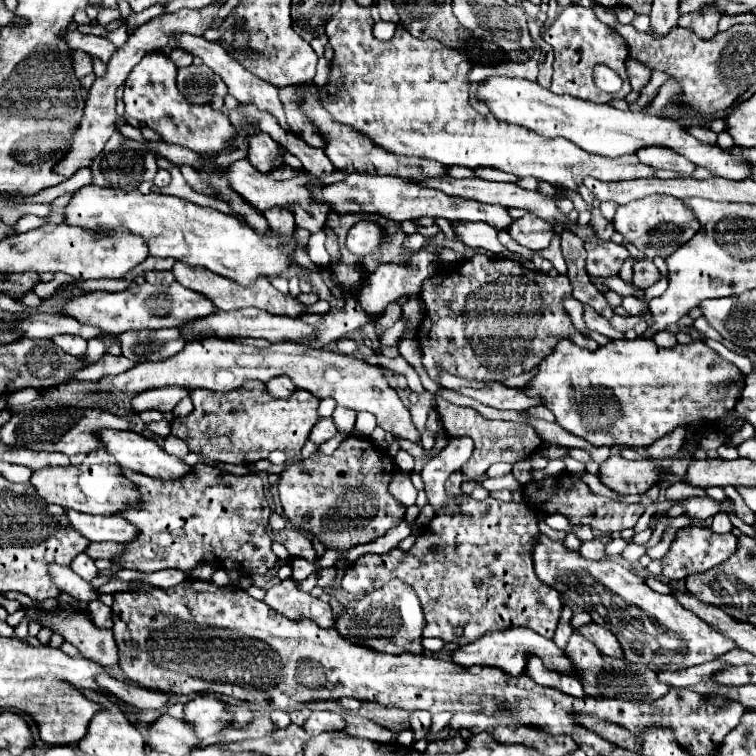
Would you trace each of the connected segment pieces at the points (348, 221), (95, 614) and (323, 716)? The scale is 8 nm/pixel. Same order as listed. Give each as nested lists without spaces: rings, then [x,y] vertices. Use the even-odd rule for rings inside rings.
[[[330,213],[330,217],[328,217],[328,225],[330,225],[330,229],[338,235],[338,241],[342,243],[342,245],[340,245],[340,247],[342,247],[342,251],[346,251],[346,249],[344,249],[344,243],[346,243],[346,233],[348,233],[348,227],[356,225],[356,223],[358,223],[358,221],[362,221],[362,219],[374,221],[374,217],[364,217],[364,215],[356,215],[356,213],[352,213],[352,215]]]
[[[94,599],[88,603],[88,609],[90,609],[90,617],[94,621],[94,625],[100,625],[100,627],[112,627],[112,607],[104,605],[100,599]]]
[[[312,711],[310,719],[306,719],[302,727],[304,731],[310,731],[310,735],[320,735],[324,731],[332,733],[344,729],[344,721],[340,719],[338,713],[332,711]]]

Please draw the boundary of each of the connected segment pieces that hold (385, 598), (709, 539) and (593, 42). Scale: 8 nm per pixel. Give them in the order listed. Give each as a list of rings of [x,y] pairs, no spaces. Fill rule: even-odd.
[[[400,579],[388,581],[384,587],[366,593],[362,599],[354,599],[346,605],[342,617],[336,619],[334,629],[346,639],[356,645],[364,645],[368,649],[376,649],[380,653],[424,653],[422,647],[422,629],[424,629],[424,613],[418,601],[418,595],[410,585]]]
[[[702,527],[680,529],[676,533],[676,539],[670,545],[668,553],[662,557],[662,575],[672,581],[680,581],[692,573],[708,571],[708,569],[724,563],[728,557],[732,557],[736,553],[736,543],[738,543],[738,539],[732,533],[718,535],[718,533],[714,533],[710,529],[702,529]]]
[[[568,5],[558,19],[542,33],[542,39],[552,45],[554,49],[554,79],[550,91],[556,95],[572,95],[580,99],[588,99],[594,103],[610,103],[612,99],[626,97],[632,87],[626,75],[626,59],[628,59],[628,45],[626,41],[608,25],[596,19],[592,7],[580,7],[580,5]],[[596,63],[604,63],[610,69],[614,69],[624,85],[618,93],[604,93],[594,85],[592,71]]]

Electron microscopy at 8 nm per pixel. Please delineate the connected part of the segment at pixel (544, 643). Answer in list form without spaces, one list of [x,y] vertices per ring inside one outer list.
[[[508,629],[506,633],[488,633],[486,637],[474,641],[472,645],[464,645],[460,647],[452,659],[454,663],[462,665],[462,667],[472,667],[472,665],[480,665],[480,667],[496,667],[508,675],[524,675],[526,673],[526,659],[530,655],[536,655],[542,659],[544,667],[546,669],[552,669],[552,671],[558,671],[558,673],[564,673],[564,675],[572,675],[572,677],[578,677],[578,671],[574,667],[574,663],[568,659],[566,651],[556,647],[552,639],[546,639],[538,633],[534,633],[532,629]]]

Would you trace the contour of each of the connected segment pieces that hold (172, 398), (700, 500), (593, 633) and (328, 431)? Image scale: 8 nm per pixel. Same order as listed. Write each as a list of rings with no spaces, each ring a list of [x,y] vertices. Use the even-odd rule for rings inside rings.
[[[150,389],[134,395],[134,399],[130,399],[130,405],[134,413],[142,413],[146,409],[158,409],[164,413],[172,411],[176,403],[184,397],[190,397],[190,393],[192,391],[188,389]]]
[[[690,497],[682,501],[684,507],[688,509],[686,515],[696,517],[696,519],[708,519],[714,517],[716,513],[730,513],[730,507],[718,507],[718,501],[708,499],[708,497]]]
[[[590,623],[590,625],[578,627],[578,631],[584,637],[590,637],[590,641],[594,641],[594,645],[600,649],[600,653],[604,657],[618,657],[618,659],[624,657],[624,651],[622,651],[618,639],[606,627],[596,625],[596,623]]]
[[[320,419],[320,421],[314,425],[312,433],[310,433],[310,441],[312,441],[314,445],[320,445],[320,443],[332,439],[334,435],[336,435],[336,425],[334,425],[334,421],[332,421],[332,419]]]

